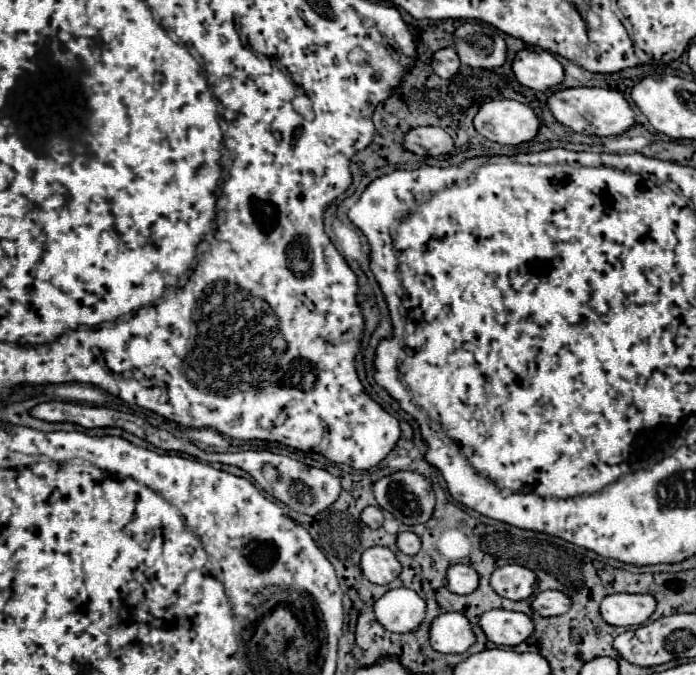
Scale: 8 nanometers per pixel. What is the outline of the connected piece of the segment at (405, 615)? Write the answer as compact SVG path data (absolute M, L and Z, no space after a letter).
M408 588L388 590L374 604L376 620L390 632L414 632L426 616L426 602Z

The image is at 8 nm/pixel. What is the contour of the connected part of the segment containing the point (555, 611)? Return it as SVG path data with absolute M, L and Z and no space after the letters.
M546 590L536 594L532 608L542 616L560 616L570 610L570 596L558 590Z

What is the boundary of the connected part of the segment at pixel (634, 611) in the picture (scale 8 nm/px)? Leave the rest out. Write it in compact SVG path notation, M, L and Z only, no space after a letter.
M612 594L600 604L600 612L608 624L614 626L640 626L656 610L652 594Z

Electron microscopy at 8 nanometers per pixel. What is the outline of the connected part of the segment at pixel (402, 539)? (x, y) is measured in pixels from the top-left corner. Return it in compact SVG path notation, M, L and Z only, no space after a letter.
M402 532L398 534L398 548L404 554L416 554L420 550L420 536L414 532Z

